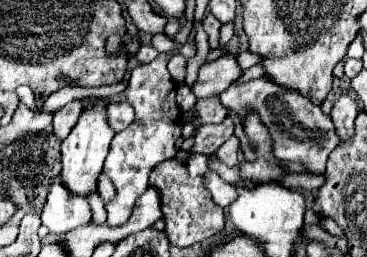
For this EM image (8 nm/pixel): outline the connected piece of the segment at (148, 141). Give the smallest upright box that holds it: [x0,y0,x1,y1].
[103,53,181,227]

